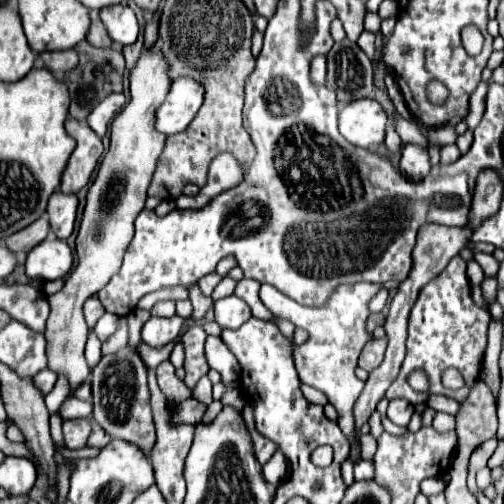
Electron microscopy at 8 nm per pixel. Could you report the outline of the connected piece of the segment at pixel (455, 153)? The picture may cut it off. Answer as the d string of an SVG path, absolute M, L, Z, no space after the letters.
M450 144L450 146L442 146L440 150L440 162L442 164L450 164L450 162L456 162L460 158L460 150L456 144Z

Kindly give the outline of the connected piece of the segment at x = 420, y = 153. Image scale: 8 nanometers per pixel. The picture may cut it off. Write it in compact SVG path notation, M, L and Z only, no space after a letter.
M406 144L402 148L402 158L400 158L400 174L410 178L410 180L422 180L430 172L430 162L428 154L414 144Z

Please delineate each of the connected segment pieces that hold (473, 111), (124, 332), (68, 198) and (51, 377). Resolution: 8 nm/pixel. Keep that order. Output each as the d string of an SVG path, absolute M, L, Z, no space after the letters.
M480 82L478 88L472 92L470 96L470 110L468 110L468 116L464 118L464 122L468 124L470 130L474 130L484 114L484 98L486 98L486 82Z
M122 318L120 328L114 332L114 336L110 336L110 340L102 344L102 354L112 354L112 352L124 348L126 342L128 342L128 326L126 326L126 318Z
M56 190L50 196L48 202L48 216L50 216L50 228L52 232L66 240L72 230L74 230L74 218L76 218L76 208L78 208L78 198L76 194L64 194Z
M44 368L44 370L40 370L40 372L34 376L34 382L36 382L38 388L42 390L42 394L48 394L50 388L54 388L56 374L54 374L50 368Z

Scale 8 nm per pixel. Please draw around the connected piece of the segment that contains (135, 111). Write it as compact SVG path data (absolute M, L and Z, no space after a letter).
M156 50L142 52L136 68L130 72L130 96L132 96L130 104L112 122L110 148L98 168L94 184L88 190L82 224L76 236L78 264L68 274L64 288L48 296L50 302L50 316L46 324L48 366L54 368L56 374L66 372L72 390L76 390L90 372L84 360L88 326L84 320L82 306L90 296L94 296L100 288L108 284L114 272L118 272L122 256L134 236L134 220L138 212L144 208L146 190L152 180L154 164L167 138L166 135L154 130L154 112L166 98L168 88L170 88L170 78L166 76L166 62L162 60L162 54Z

